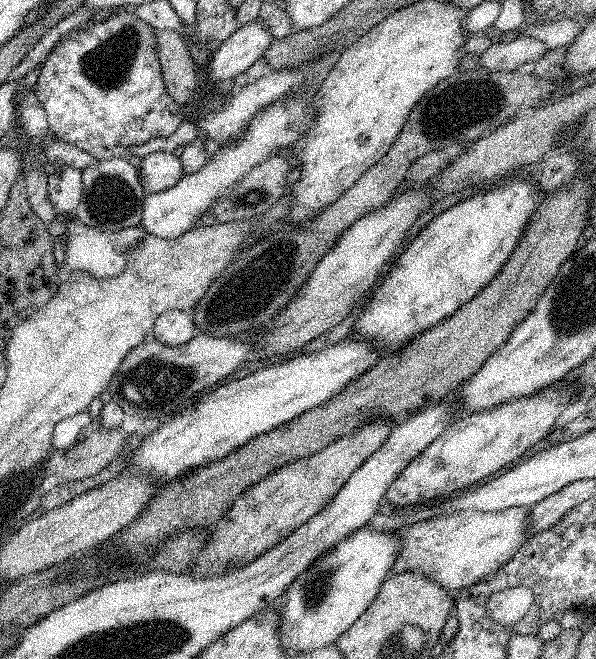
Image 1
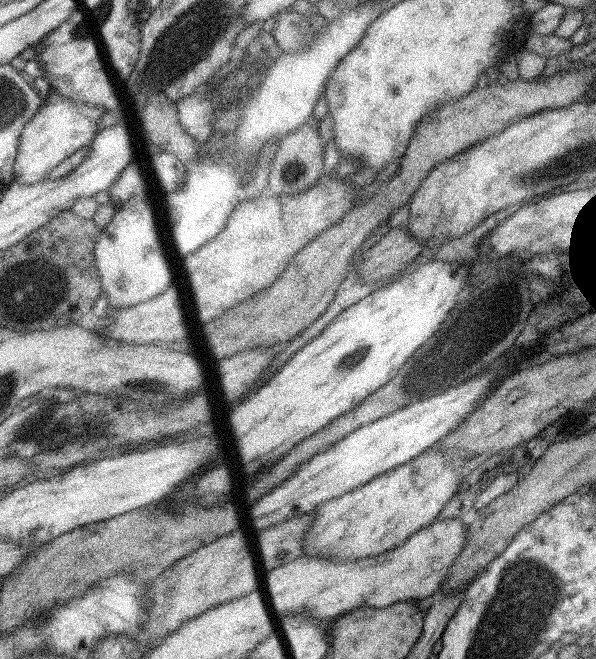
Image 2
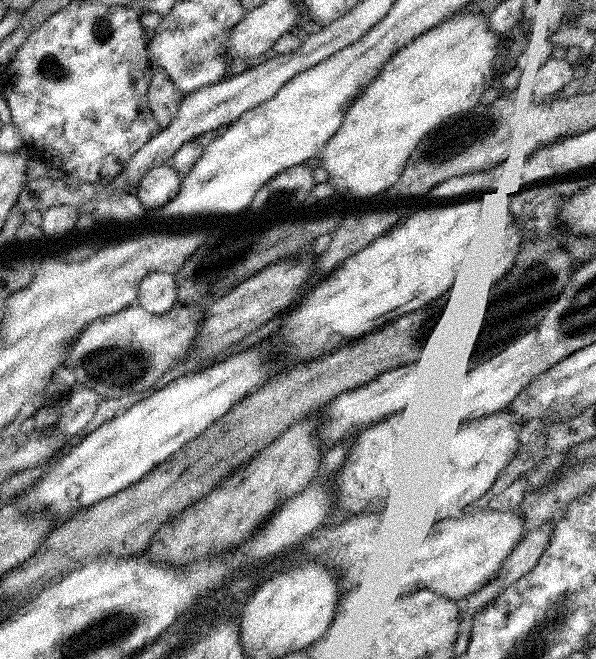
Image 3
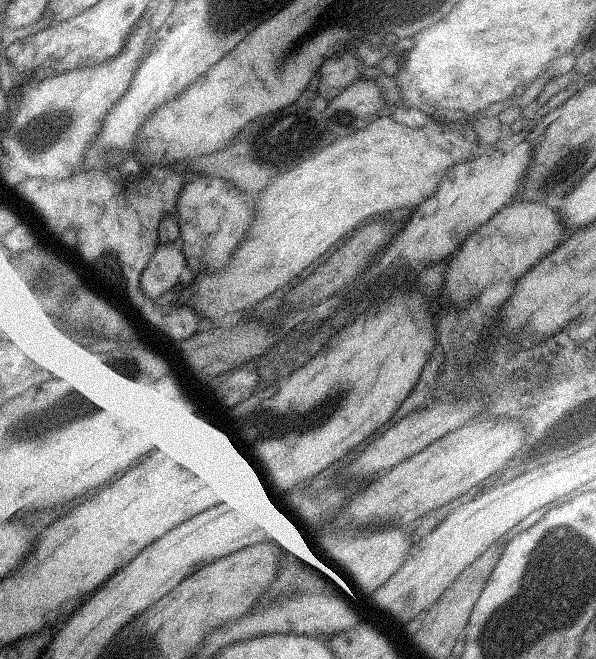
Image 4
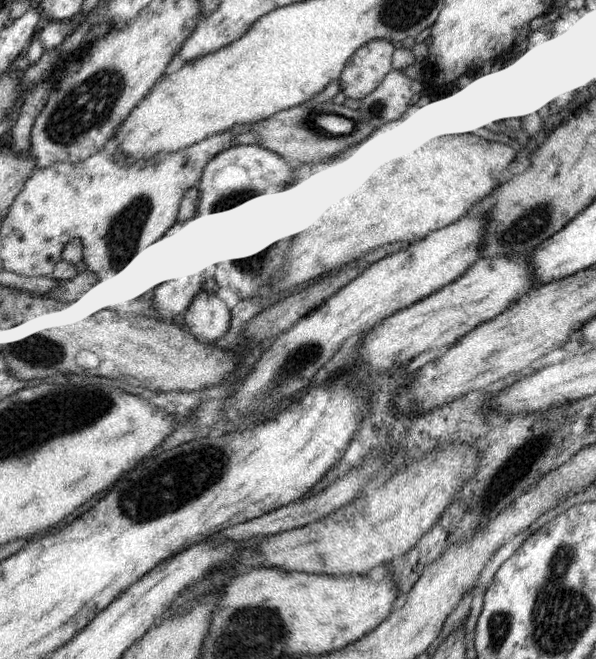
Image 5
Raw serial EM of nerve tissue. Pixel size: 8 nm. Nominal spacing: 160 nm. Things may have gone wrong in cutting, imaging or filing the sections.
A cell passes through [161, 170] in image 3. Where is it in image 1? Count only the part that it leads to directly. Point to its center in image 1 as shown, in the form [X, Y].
[161, 171]

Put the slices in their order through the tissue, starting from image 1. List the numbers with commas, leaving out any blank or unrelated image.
1, 3, 2, 4, 5

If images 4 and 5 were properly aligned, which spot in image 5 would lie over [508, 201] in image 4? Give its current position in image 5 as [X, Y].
[510, 234]

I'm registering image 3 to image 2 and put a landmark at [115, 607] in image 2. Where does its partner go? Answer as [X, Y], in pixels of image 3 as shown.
[85, 620]

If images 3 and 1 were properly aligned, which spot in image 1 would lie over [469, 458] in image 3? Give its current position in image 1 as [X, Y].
[459, 465]

